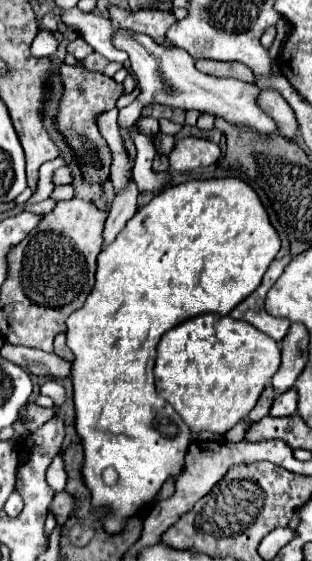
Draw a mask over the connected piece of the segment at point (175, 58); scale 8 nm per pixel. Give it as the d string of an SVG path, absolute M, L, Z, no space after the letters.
M118 29L114 37L114 45L128 53L132 71L136 73L138 87L140 87L140 95L126 109L120 109L118 113L120 135L122 135L122 141L124 141L124 147L130 159L136 157L136 147L128 133L132 125L138 121L144 107L154 105L154 103L178 107L184 111L196 109L196 111L204 111L216 117L224 117L228 123L236 127L250 127L260 135L278 133L278 125L274 123L274 119L268 117L264 111L260 111L260 107L256 107L256 85L248 85L238 79L222 79L222 77L204 75L194 67L194 59L182 49L174 49L170 45L158 45L150 37L138 35L132 31Z

